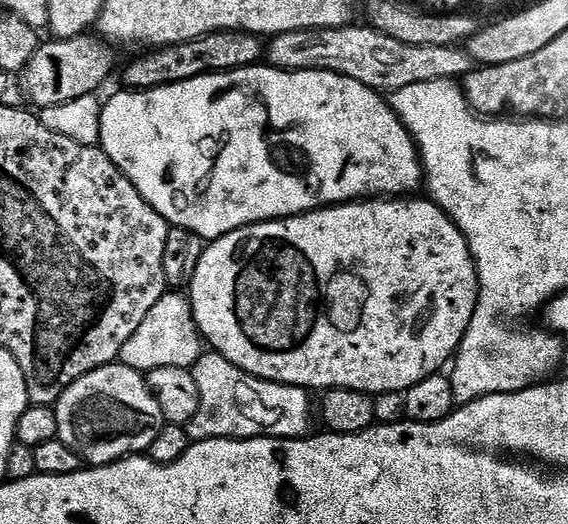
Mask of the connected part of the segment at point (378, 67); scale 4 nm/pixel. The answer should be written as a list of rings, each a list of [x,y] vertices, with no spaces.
[[[368,25],[311,29],[274,35],[267,43],[267,63],[281,71],[330,71],[351,77],[378,93],[392,93],[423,81],[460,80],[474,70],[468,50],[454,45],[403,45]]]

